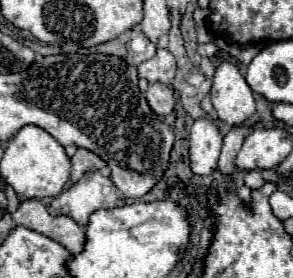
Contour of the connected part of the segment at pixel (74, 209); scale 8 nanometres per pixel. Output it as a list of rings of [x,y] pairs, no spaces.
[[[87,172],[77,184],[61,192],[49,204],[53,216],[69,216],[79,226],[87,226],[89,216],[101,208],[115,208],[119,200],[115,184],[99,172]]]

